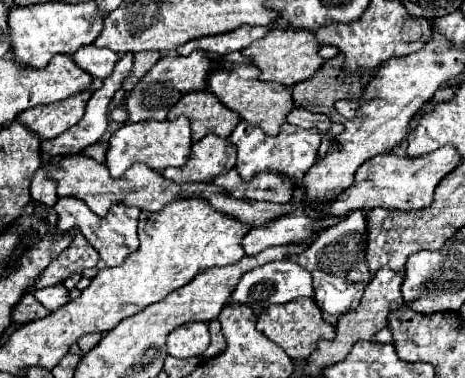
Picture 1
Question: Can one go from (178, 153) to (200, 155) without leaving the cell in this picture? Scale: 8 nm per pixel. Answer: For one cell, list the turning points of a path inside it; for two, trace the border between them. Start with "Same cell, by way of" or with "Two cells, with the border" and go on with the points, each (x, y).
Two cells, with the border (161, 173), (163, 170), (166, 170), (170, 167), (184, 166), (187, 163), (187, 160), (189, 159), (191, 148), (194, 143)

